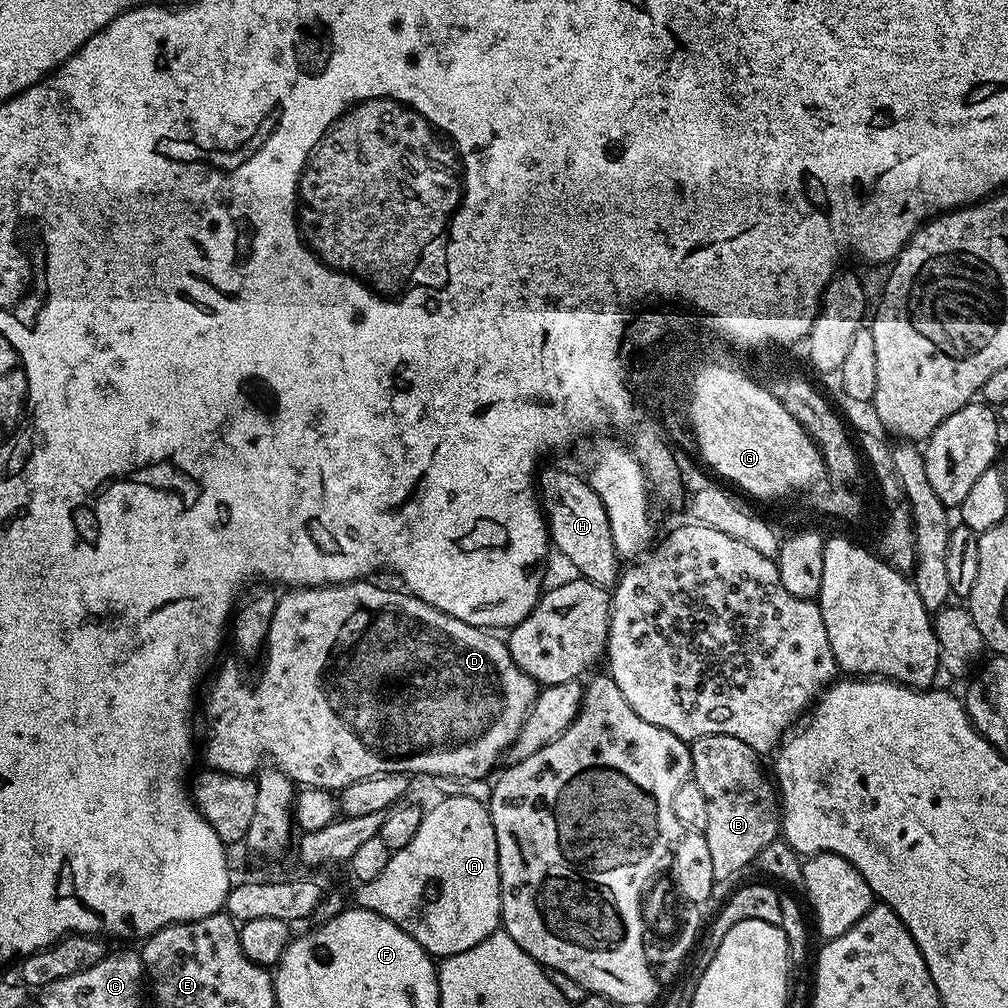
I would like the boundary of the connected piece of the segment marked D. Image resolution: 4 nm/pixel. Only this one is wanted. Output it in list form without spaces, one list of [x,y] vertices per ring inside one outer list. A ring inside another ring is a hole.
[[[367,579],[350,580],[347,584],[322,584],[315,588],[288,588],[279,593],[276,601],[276,609],[274,610],[274,618],[270,618],[270,630],[268,631],[268,642],[266,651],[263,653],[262,661],[264,665],[260,668],[260,677],[256,680],[256,685],[248,684],[248,680],[244,677],[244,672],[236,664],[224,664],[220,668],[220,673],[216,677],[211,677],[212,685],[208,688],[208,697],[203,697],[202,712],[204,708],[204,760],[209,769],[213,772],[225,772],[226,774],[238,774],[239,776],[255,777],[258,769],[265,763],[274,762],[275,767],[286,773],[291,780],[297,785],[307,786],[309,788],[326,788],[329,790],[339,790],[350,786],[350,782],[358,782],[358,778],[370,778],[374,774],[386,774],[387,772],[403,772],[411,774],[413,777],[421,776],[427,778],[429,776],[456,776],[458,778],[485,779],[489,774],[488,771],[497,763],[501,763],[502,757],[507,752],[508,747],[514,742],[514,738],[518,734],[518,730],[522,730],[524,719],[528,717],[528,712],[532,709],[532,703],[536,700],[538,685],[535,680],[531,680],[514,661],[512,655],[508,653],[508,645],[503,639],[500,640],[499,635],[493,634],[491,631],[475,628],[466,622],[462,622],[458,618],[454,618],[450,614],[446,614],[442,610],[438,610],[434,606],[430,606],[426,602],[422,602],[417,596],[409,594],[407,591],[391,592],[388,588],[379,588],[376,584],[368,584]]]

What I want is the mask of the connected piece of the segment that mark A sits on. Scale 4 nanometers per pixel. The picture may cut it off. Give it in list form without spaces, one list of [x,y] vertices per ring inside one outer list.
[[[445,796],[425,811],[410,846],[392,853],[386,870],[357,887],[355,903],[394,922],[433,958],[462,954],[501,927],[498,842],[487,803]]]

